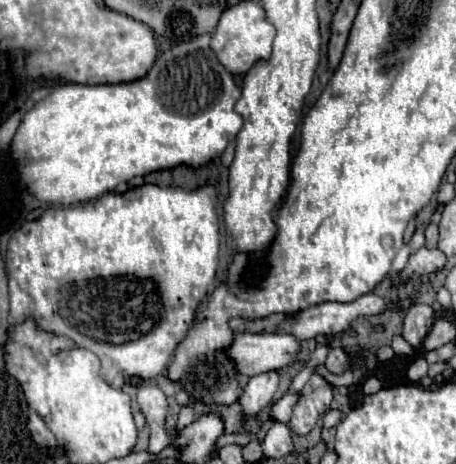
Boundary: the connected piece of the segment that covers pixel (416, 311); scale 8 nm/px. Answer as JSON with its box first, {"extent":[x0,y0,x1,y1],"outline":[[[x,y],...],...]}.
{"extent":[402,303,434,349],"outline":[[[416,303],[412,309],[408,309],[406,319],[404,319],[404,331],[402,337],[414,347],[420,349],[424,337],[428,335],[430,327],[434,323],[434,311],[430,305]]]}

